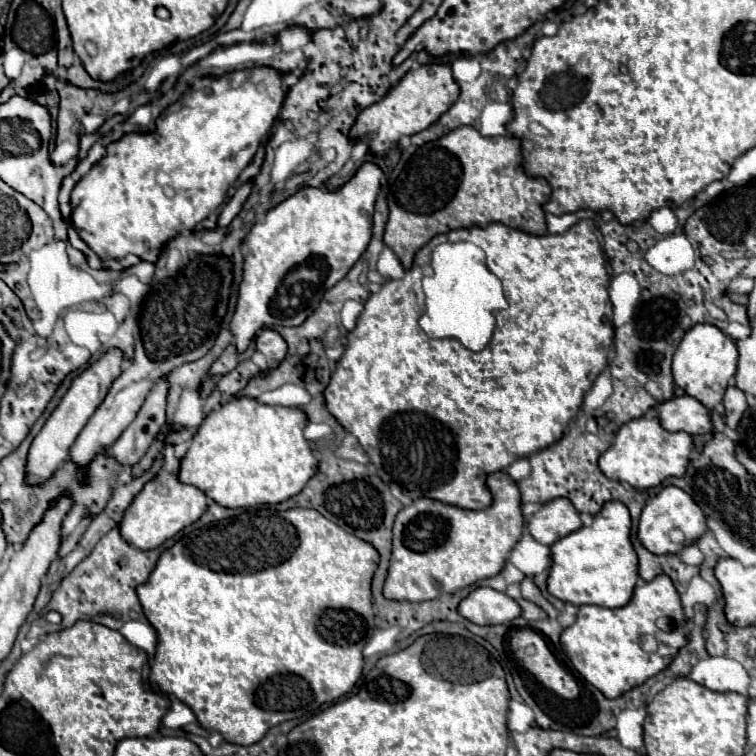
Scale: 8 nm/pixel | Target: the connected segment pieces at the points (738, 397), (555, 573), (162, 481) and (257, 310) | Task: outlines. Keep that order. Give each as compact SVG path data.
M731 385L727 391L725 391L725 397L722 401L725 407L725 423L731 429L736 429L738 423L747 409L747 401L745 401L745 393Z
M609 501L599 515L595 515L591 527L581 527L551 547L551 571L547 579L549 593L559 597L565 603L579 605L603 605L617 609L629 603L637 573L637 555L629 539L631 533L631 515L629 509L619 501Z
M169 453L165 457L159 475L143 487L143 491L135 497L135 501L129 505L127 513L123 515L121 535L129 545L139 547L143 551L155 549L173 535L177 535L183 527L195 523L205 513L207 509L205 493L193 485L181 483L177 475L179 475L179 457Z
M365 163L339 191L325 193L323 189L301 187L295 195L271 209L263 223L251 227L243 239L243 279L239 283L237 305L229 325L237 353L243 353L251 339L265 327L299 327L317 309L323 293L347 275L371 241L373 205L384 179L385 175L377 165Z

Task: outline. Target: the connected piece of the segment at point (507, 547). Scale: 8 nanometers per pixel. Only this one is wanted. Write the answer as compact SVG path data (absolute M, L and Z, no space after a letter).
M497 471L487 477L487 485L493 493L493 505L483 511L469 511L457 505L447 505L429 497L415 499L409 507L403 507L393 527L393 553L389 575L383 587L383 595L395 601L431 601L445 593L455 593L481 579L501 573L507 561L507 553L515 547L523 533L523 513L517 483L505 473Z

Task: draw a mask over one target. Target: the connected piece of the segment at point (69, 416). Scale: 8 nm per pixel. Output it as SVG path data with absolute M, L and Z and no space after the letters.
M111 349L97 363L93 363L89 369L85 369L73 381L73 385L69 387L69 391L65 393L65 397L61 399L61 403L51 413L51 417L43 425L41 433L37 433L37 437L33 439L33 443L29 447L27 465L25 465L25 481L27 481L27 485L43 485L63 465L63 461L67 461L69 447L75 443L75 437L79 435L83 425L89 421L89 417L95 413L95 409L101 405L101 401L109 393L111 383L119 377L121 363L123 363L121 351Z

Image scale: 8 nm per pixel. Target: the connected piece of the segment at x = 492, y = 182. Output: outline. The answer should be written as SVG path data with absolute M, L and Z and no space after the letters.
M459 127L437 139L435 143L417 149L403 173L391 187L389 193L389 221L385 227L385 243L395 251L405 269L411 269L415 253L439 233L447 233L461 227L485 227L489 223L503 223L513 229L521 229L531 235L545 235L545 211L543 205L549 201L551 187L541 177L529 177L523 169L521 145L513 135L483 137L473 127Z

